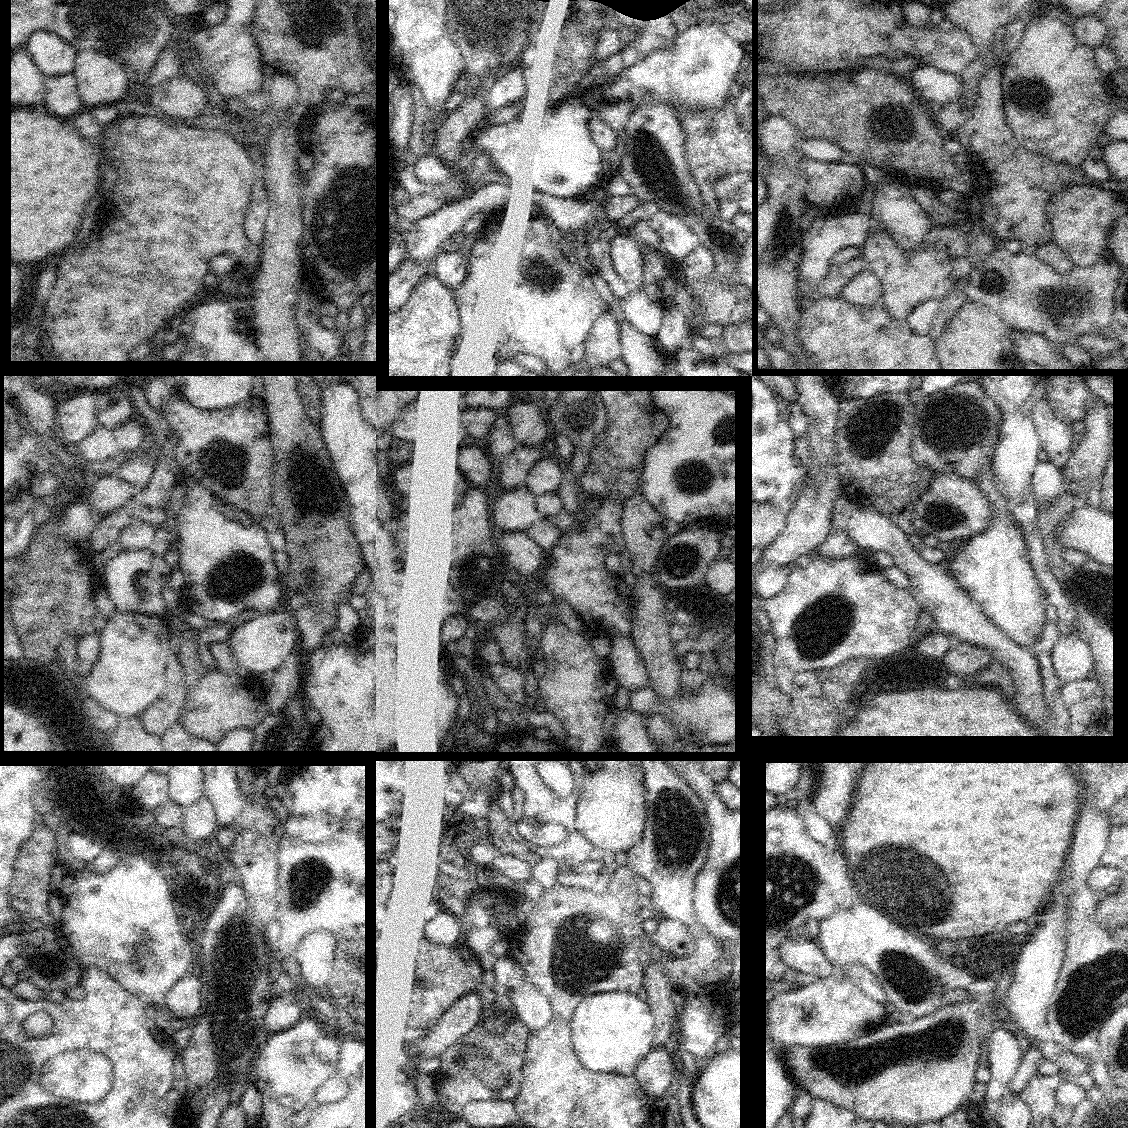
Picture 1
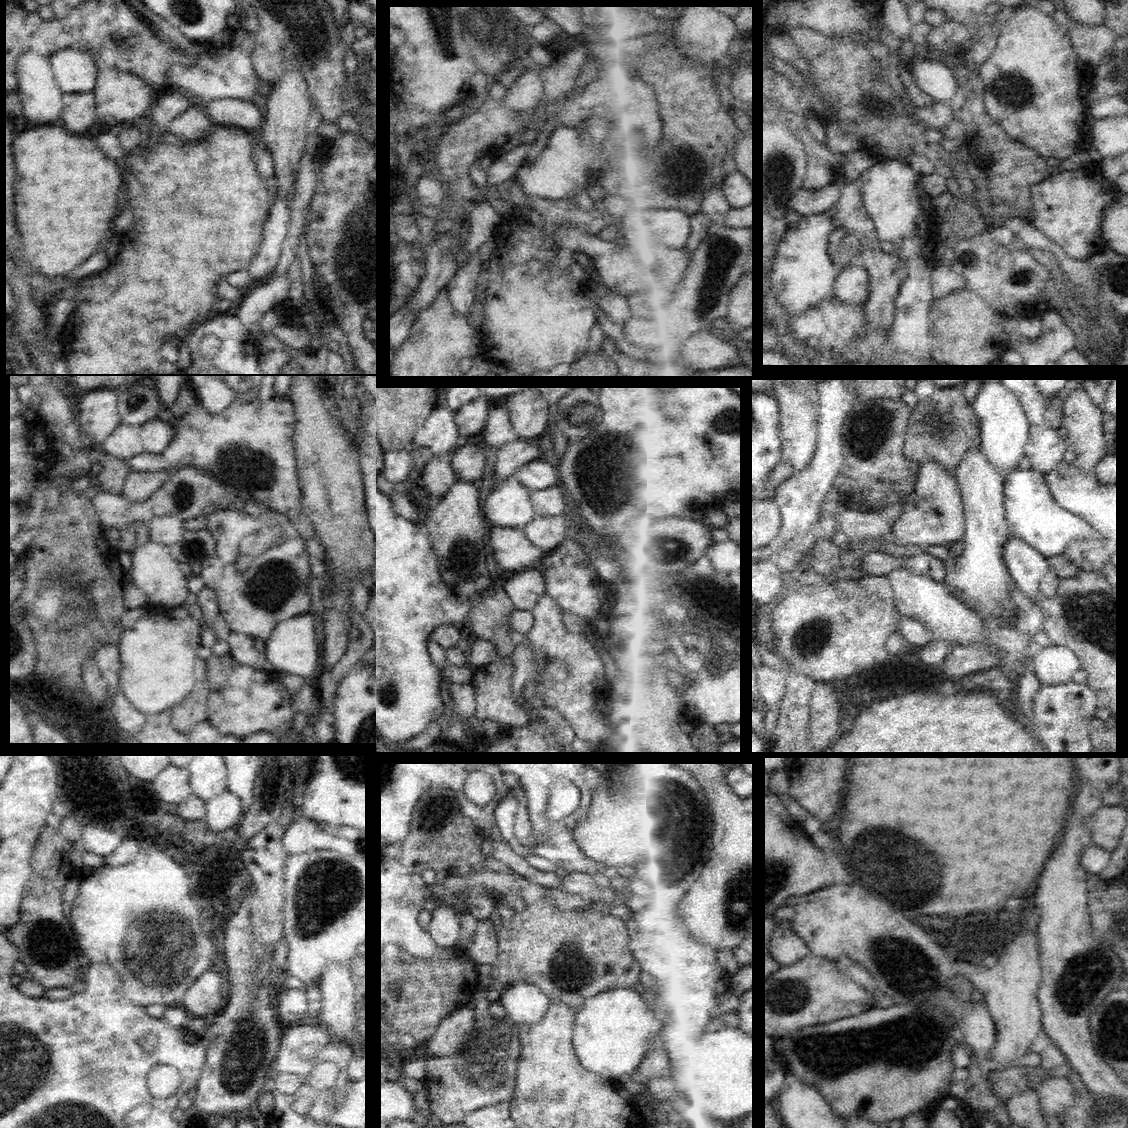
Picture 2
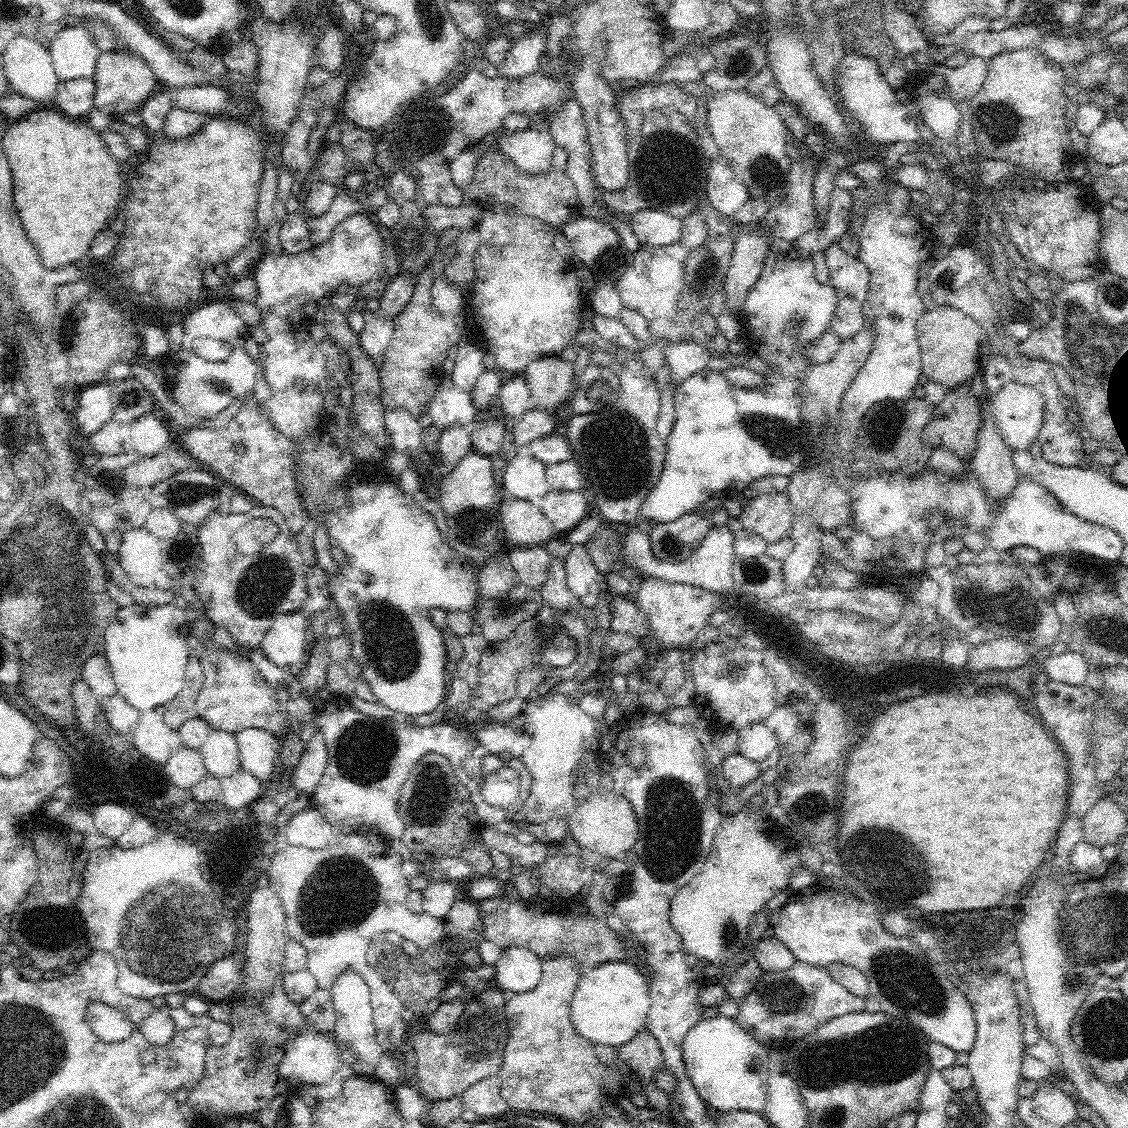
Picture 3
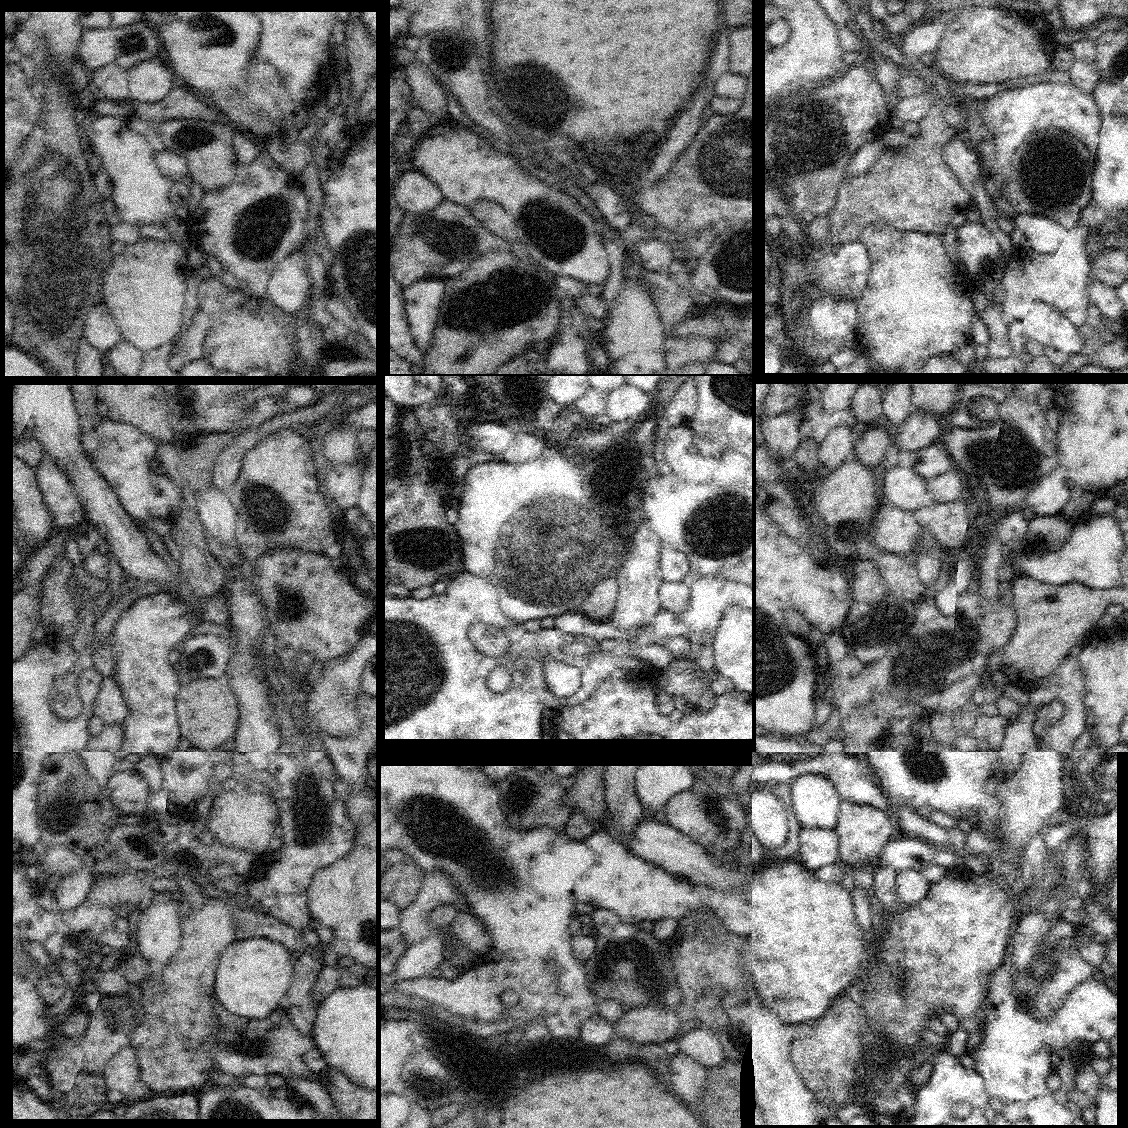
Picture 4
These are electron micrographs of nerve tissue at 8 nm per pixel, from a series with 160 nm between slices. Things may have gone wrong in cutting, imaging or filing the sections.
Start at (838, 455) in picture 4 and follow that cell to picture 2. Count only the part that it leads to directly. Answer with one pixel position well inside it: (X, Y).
(439, 475)

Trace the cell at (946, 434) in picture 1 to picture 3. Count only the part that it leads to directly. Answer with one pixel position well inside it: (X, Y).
(957, 418)

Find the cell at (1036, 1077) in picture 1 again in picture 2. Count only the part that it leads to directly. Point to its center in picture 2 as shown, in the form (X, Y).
(1024, 1109)

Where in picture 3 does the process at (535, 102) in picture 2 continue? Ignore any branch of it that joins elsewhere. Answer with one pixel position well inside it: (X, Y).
(524, 60)

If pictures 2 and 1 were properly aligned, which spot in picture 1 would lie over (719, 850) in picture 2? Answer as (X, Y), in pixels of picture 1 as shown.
(716, 857)

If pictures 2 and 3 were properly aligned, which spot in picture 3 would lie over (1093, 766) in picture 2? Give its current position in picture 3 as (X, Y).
(1081, 769)

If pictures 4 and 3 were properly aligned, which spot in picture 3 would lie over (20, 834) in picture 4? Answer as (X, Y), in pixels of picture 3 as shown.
(387, 832)

